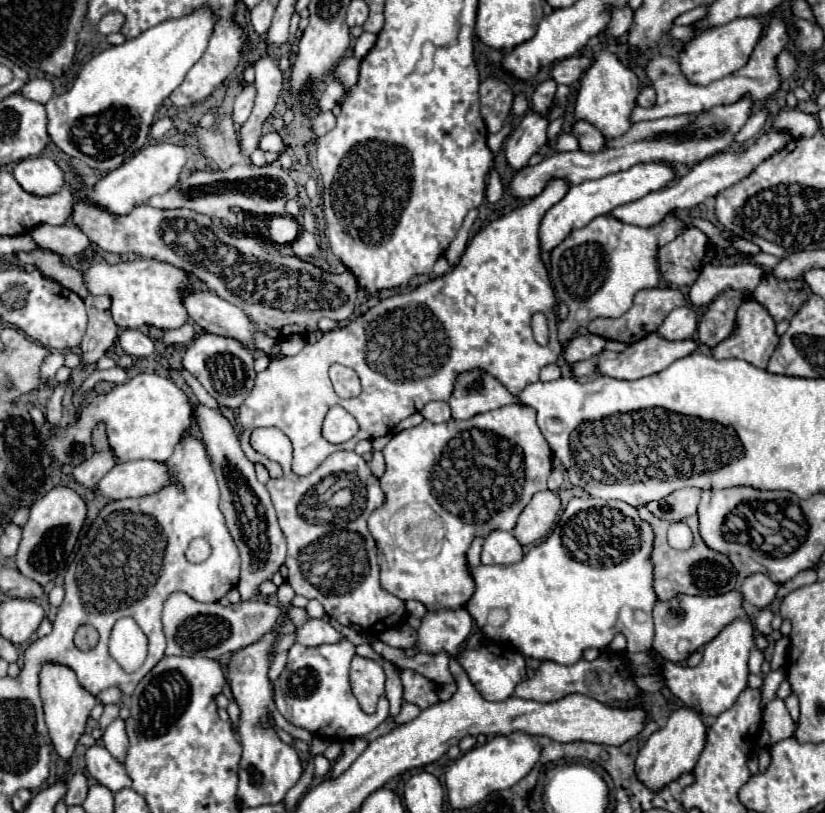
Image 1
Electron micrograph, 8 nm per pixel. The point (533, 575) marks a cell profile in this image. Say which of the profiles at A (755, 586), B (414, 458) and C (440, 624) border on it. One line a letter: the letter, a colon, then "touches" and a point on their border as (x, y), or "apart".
A: apart
B: touches (474, 586)
C: touches (469, 614)

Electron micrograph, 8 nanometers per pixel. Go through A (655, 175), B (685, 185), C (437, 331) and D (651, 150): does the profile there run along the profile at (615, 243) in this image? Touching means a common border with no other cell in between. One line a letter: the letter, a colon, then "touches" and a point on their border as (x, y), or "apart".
A: touches (579, 228)
B: touches (637, 224)
C: touches (552, 286)
D: apart

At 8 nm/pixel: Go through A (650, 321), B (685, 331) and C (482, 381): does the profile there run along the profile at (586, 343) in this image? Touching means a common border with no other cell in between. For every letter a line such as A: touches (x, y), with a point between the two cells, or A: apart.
A: touches (598, 335)
B: apart
C: apart

